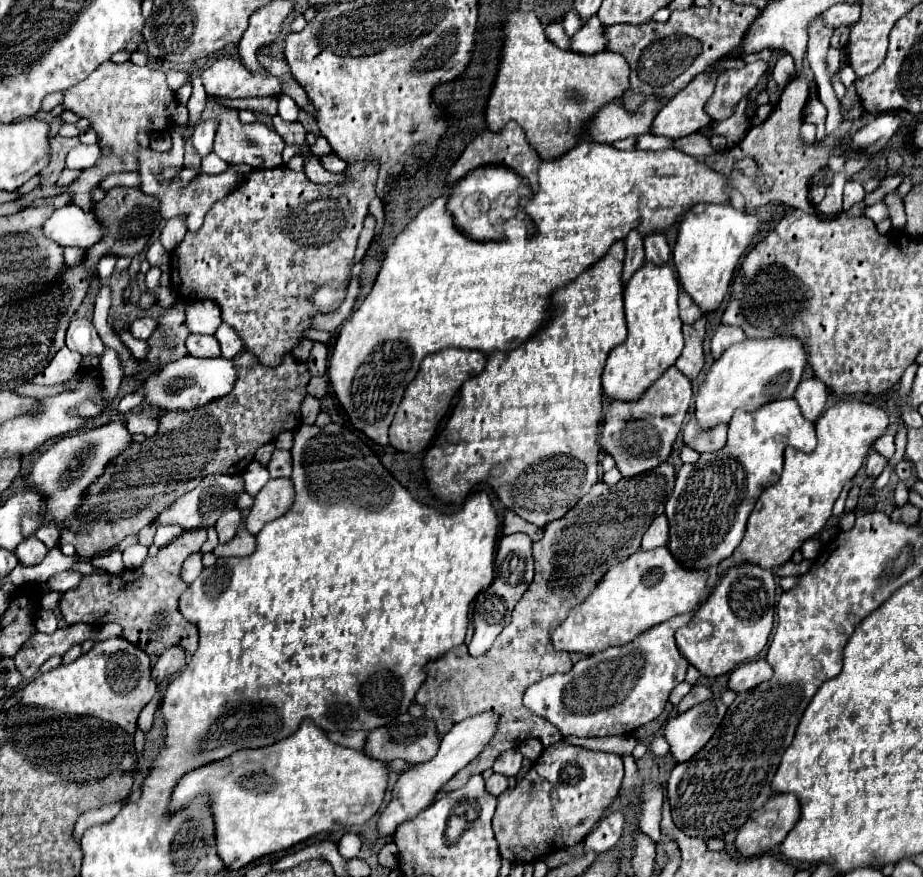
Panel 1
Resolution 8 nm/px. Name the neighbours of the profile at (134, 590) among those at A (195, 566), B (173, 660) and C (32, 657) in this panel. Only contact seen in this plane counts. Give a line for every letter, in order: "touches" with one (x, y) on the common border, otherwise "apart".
A: touches (182, 565)
B: touches (174, 645)
C: touches (79, 622)

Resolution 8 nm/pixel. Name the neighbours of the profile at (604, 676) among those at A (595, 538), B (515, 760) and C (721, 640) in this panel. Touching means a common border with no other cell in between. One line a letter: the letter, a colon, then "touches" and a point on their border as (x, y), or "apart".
A: touches (537, 714)
B: apart
C: touches (675, 638)

